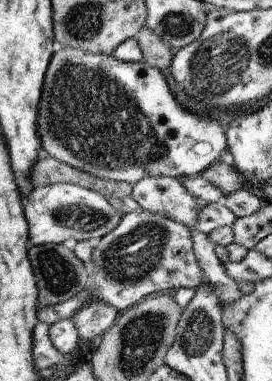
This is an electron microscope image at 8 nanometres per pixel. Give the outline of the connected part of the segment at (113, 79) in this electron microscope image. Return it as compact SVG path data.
M63 46L52 59L44 90L39 114L44 150L97 177L136 186L146 177L183 179L200 175L218 159L228 159L227 138L218 119L192 114L186 106L182 108L170 92L163 69L146 62L124 62L113 54L96 54Z

